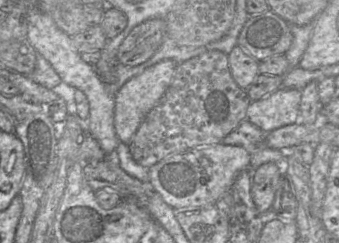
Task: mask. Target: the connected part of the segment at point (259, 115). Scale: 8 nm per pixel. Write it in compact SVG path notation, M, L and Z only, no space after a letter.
M280 88L263 99L251 102L247 119L264 133L299 121L301 90Z

